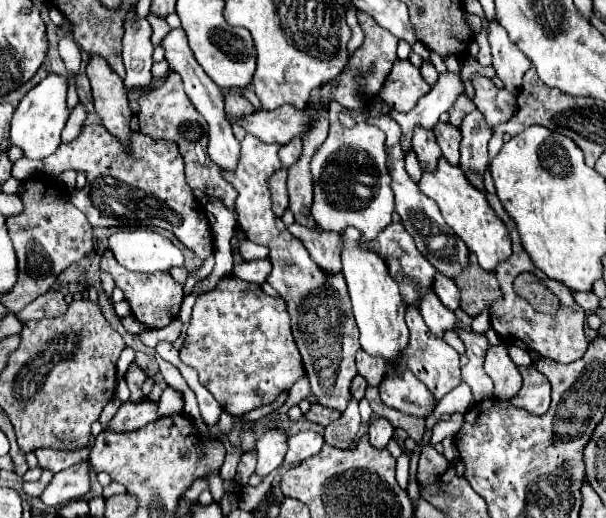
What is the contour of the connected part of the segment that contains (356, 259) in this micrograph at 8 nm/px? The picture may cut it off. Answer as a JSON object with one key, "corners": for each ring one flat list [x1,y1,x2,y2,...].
{"corners":[[345,228,341,232,341,264,343,276,347,280,349,296,353,302,353,316,361,330,361,346,371,356,381,356,389,364,401,362,401,350,407,346,409,330,405,324,405,302,397,288,397,280,389,276,387,264,365,246,367,242,361,240,361,232,357,228]]}

